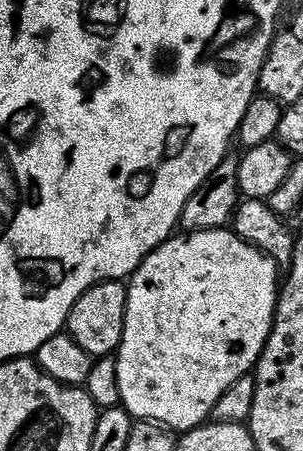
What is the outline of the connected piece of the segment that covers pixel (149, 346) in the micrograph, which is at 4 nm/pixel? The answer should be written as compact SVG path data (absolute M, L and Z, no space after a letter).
M229 227L213 228L212 230L196 230L171 235L170 239L155 246L151 252L142 259L136 271L130 273L126 284L126 313L122 327L122 341L116 349L116 380L120 386L120 404L130 413L134 420L154 420L157 424L165 424L171 430L179 433L189 428L197 428L213 413L216 398L236 382L236 378L247 375L258 362L258 355L262 353L264 342L270 333L274 321L274 308L278 305L280 295L280 269L270 256L264 255L256 246L244 242Z

